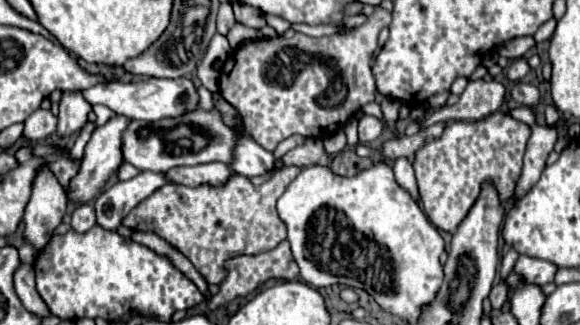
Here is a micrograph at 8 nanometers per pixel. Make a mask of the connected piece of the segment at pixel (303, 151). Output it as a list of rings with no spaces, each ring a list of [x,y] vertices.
[[[308,138],[302,146],[296,146],[294,150],[290,150],[282,162],[286,166],[300,166],[300,168],[306,168],[306,166],[330,166],[332,158],[330,154],[324,150],[324,144],[320,138]]]

